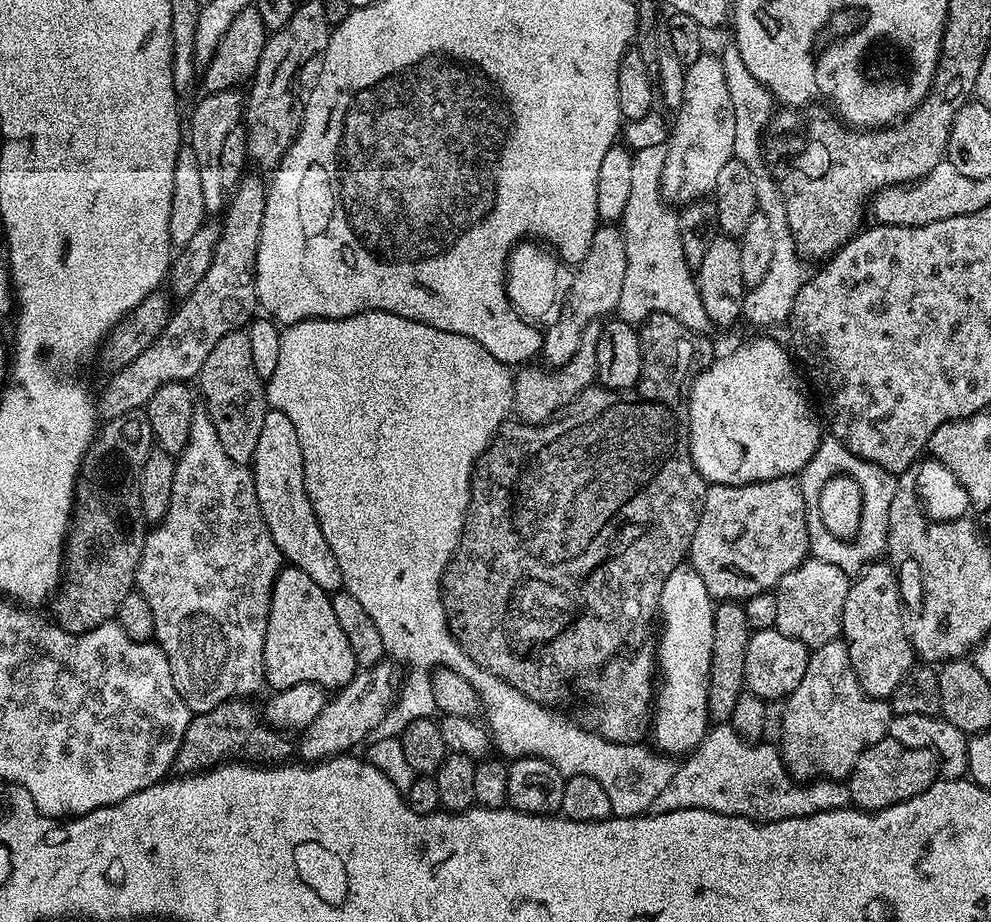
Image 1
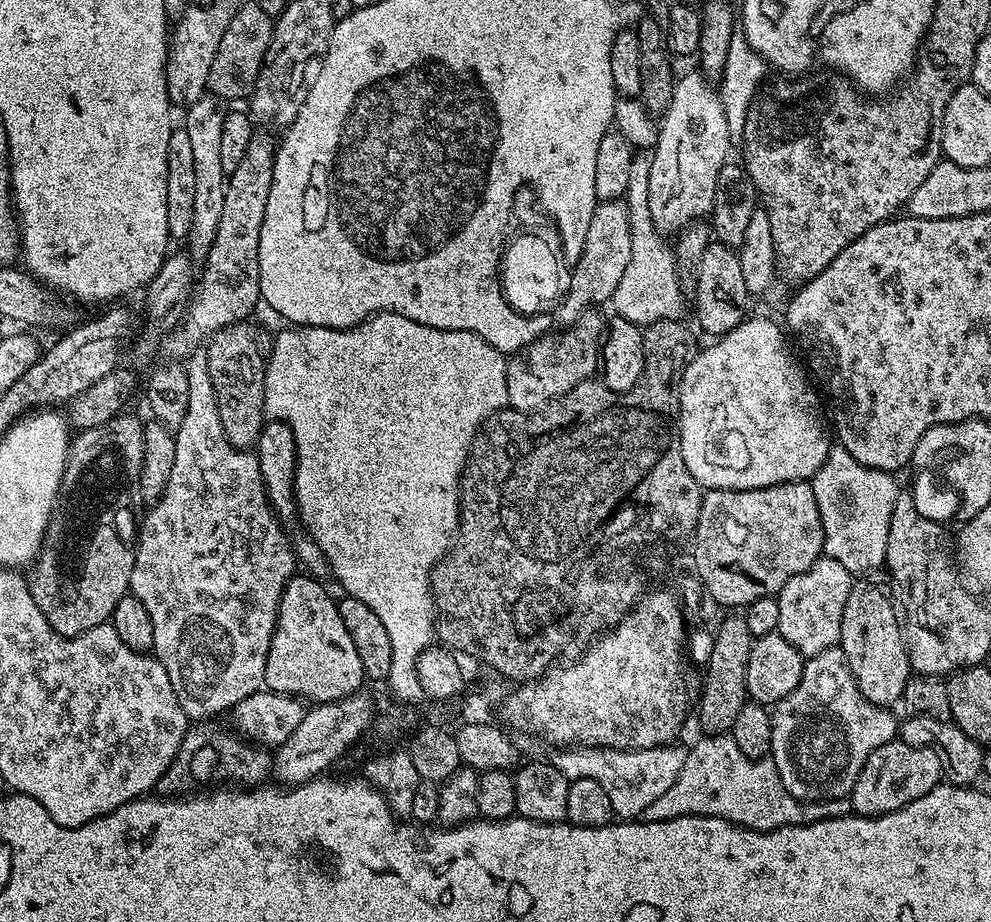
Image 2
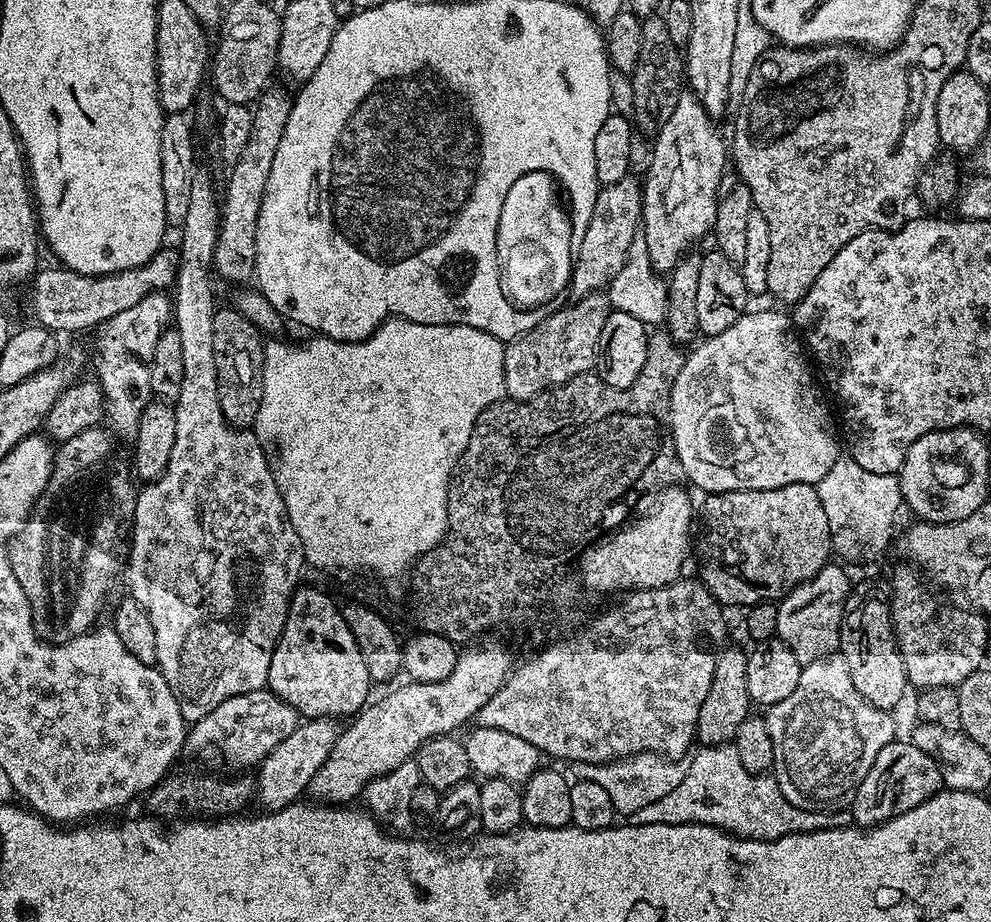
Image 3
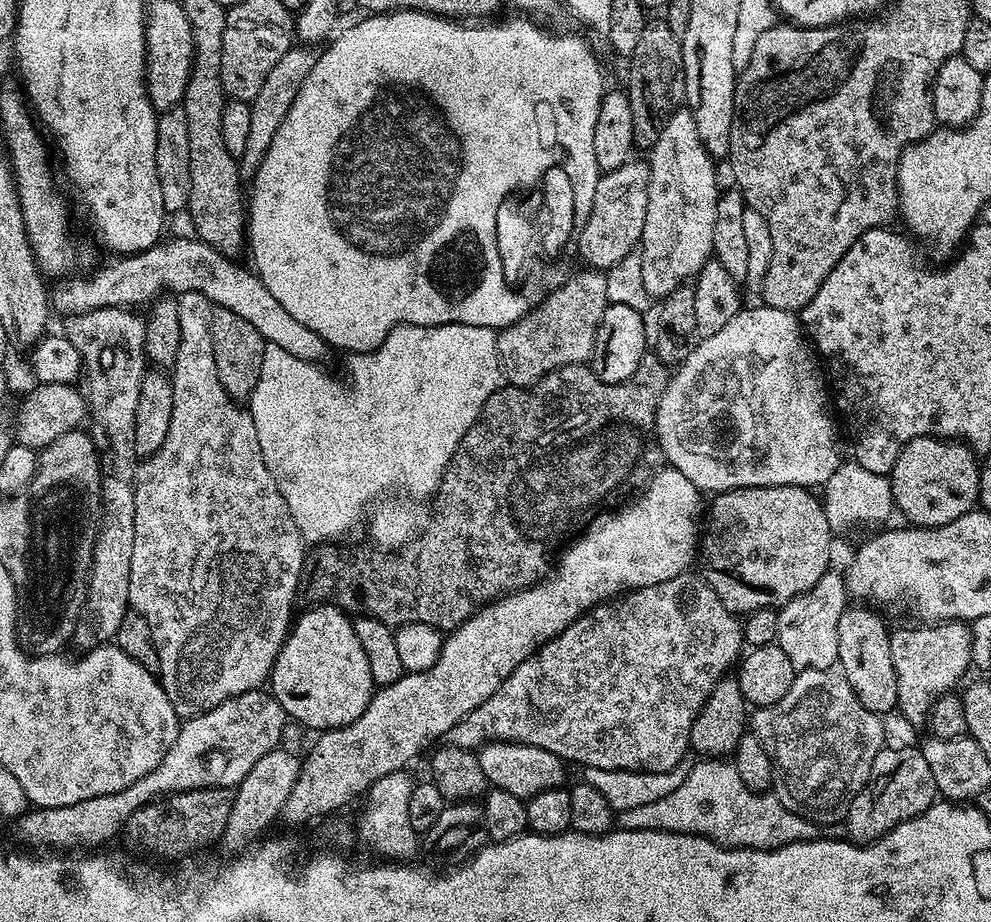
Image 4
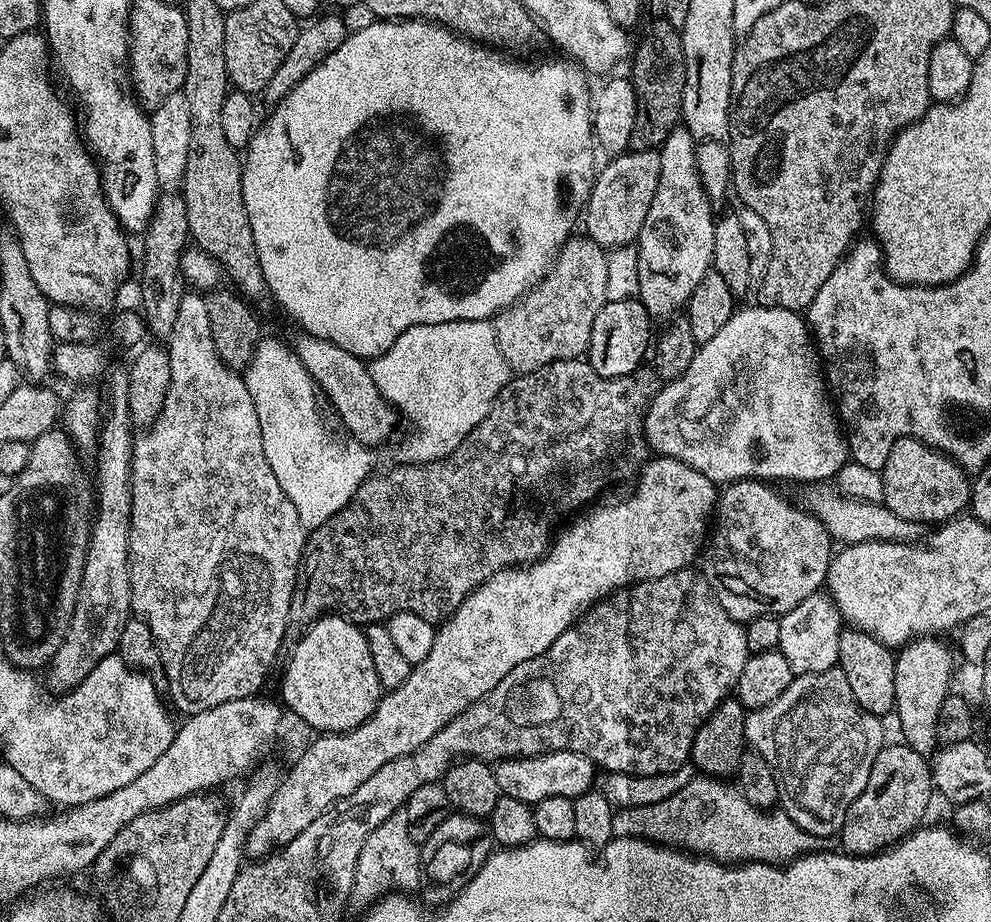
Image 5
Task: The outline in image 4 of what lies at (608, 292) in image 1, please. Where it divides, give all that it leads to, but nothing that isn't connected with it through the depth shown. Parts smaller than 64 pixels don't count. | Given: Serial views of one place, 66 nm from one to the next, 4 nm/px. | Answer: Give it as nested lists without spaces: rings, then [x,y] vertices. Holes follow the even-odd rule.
[[[633,158],[627,164],[618,166],[618,170],[605,172],[594,190],[594,206],[590,206],[590,218],[579,229],[580,256],[592,270],[612,268],[626,254],[637,251],[642,238],[642,226],[646,226],[646,202],[650,174],[648,164]]]

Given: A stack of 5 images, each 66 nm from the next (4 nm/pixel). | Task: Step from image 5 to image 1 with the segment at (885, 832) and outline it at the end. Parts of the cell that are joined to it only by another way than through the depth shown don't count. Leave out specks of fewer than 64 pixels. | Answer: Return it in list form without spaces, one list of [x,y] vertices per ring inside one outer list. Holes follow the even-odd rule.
[[[885,738],[862,750],[846,783],[855,807],[865,812],[881,812],[884,808],[922,794],[937,778],[938,761],[933,752],[925,748],[902,746],[902,742]]]

